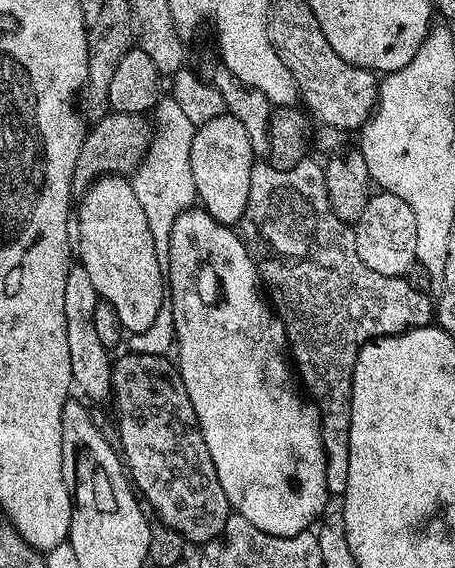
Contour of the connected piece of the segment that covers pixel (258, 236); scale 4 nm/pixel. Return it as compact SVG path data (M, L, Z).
M313 158L299 161L291 166L291 170L275 170L275 166L268 162L254 163L247 206L239 221L239 235L257 267L260 283L267 289L268 303L283 322L292 367L308 399L317 407L325 451L327 490L334 497L344 497L349 465L351 386L357 352L368 340L379 336L426 327L434 319L434 305L428 295L409 286L405 278L375 274L371 266L363 266L363 258L359 258L355 246L355 231L331 210L324 167L316 164Z

